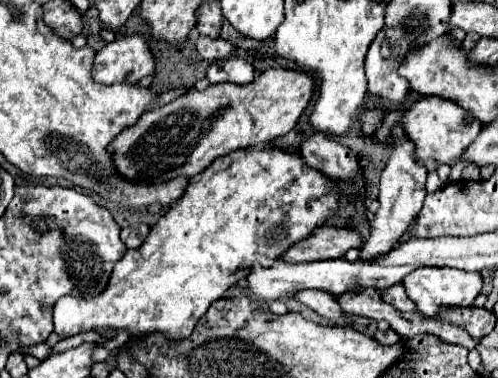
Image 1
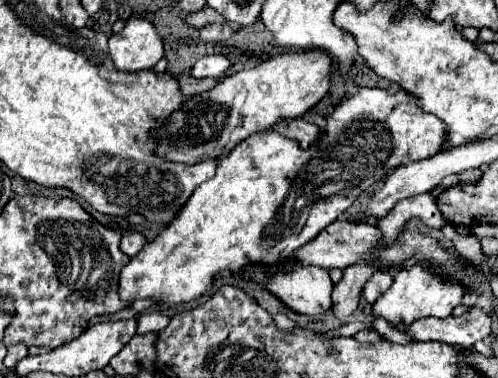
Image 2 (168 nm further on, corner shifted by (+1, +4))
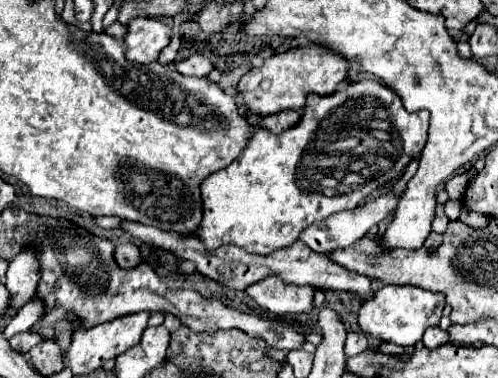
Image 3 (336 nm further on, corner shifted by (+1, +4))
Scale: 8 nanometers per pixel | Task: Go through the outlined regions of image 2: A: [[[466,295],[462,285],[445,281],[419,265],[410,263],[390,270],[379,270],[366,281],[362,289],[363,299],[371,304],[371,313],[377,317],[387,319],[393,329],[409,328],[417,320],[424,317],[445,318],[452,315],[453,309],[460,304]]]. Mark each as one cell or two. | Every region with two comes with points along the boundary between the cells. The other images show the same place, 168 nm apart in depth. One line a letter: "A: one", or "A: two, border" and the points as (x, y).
A: two, border (393, 271), (392, 282), (372, 304)

